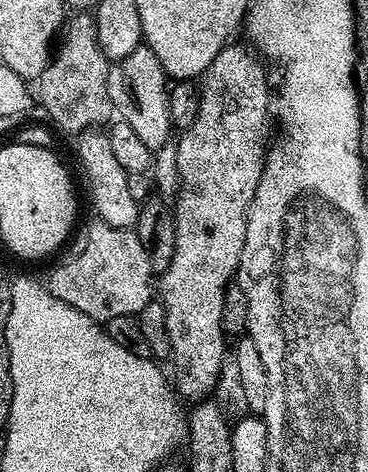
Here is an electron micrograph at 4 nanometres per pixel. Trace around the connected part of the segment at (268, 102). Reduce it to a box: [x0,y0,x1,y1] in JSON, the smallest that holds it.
[156,45,272,400]

